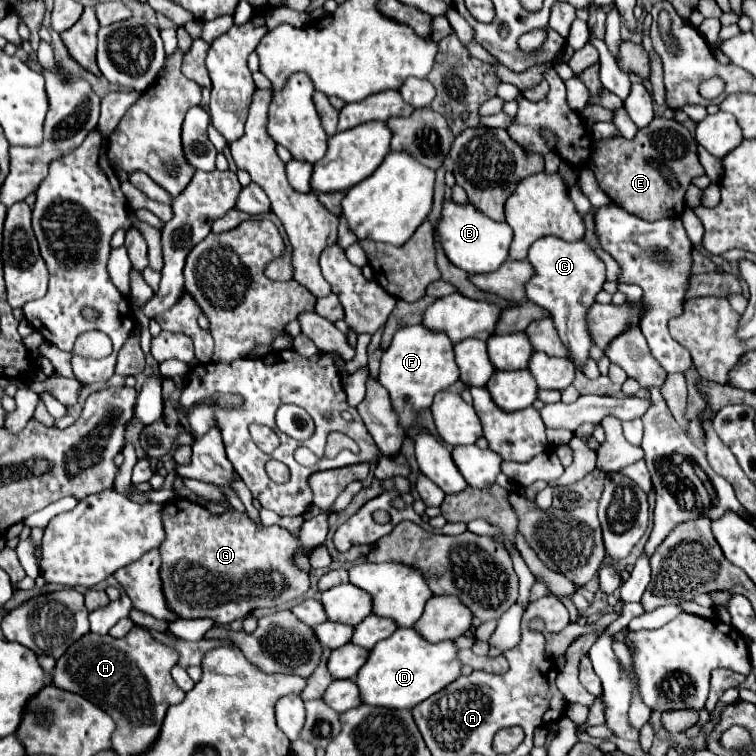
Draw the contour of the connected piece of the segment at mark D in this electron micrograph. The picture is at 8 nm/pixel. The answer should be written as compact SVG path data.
M399 628L393 636L377 642L377 646L369 654L369 660L355 676L363 704L399 710L415 708L419 702L437 694L457 676L461 676L463 664L457 652L459 648L455 646L453 640L431 644L413 628Z

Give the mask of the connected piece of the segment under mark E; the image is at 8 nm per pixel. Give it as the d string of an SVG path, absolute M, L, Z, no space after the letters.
M655 118L645 130L639 130L633 140L613 138L591 144L591 170L601 189L629 214L643 220L677 218L685 210L685 190L693 178L703 176L705 170L697 156L697 142L693 134L677 120Z

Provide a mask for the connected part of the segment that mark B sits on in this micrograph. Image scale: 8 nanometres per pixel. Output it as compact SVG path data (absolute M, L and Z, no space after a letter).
M445 200L445 210L441 214L441 244L445 246L447 258L465 272L485 274L497 270L509 254L511 238L511 228L505 222L495 222L487 218L471 204L459 206L453 200Z

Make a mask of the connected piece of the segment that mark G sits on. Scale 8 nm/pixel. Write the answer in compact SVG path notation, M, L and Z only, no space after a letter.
M171 500L165 504L165 532L167 532L167 540L161 544L159 552L161 552L161 580L163 580L163 590L165 590L165 598L169 602L169 608L179 616L179 618L213 618L217 624L229 624L237 618L245 618L249 616L253 610L257 608L277 608L277 606L283 606L287 602L291 602L293 598L301 598L307 590L309 590L309 572L301 570L295 562L293 562L293 556L299 552L299 550L305 550L307 554L311 554L311 550L315 550L317 546L321 546L327 538L327 516L325 514L319 514L311 520L305 520L301 524L301 530L299 534L291 534L289 530L281 528L281 526L257 526L247 512L237 512L237 510L231 510L227 514L221 514L221 516L215 516L215 514L209 514L203 506L197 506L195 502L189 502L189 500Z

